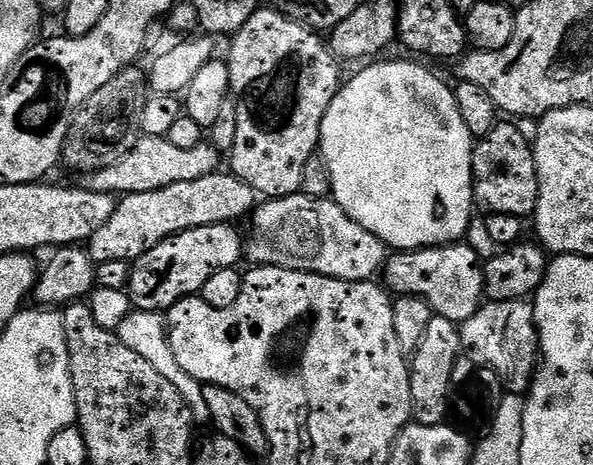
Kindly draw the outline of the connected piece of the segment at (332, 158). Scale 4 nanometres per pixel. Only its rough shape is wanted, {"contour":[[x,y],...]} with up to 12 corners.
{"contour":[[412,60],[330,102],[331,199],[392,250],[465,239],[474,138]]}

